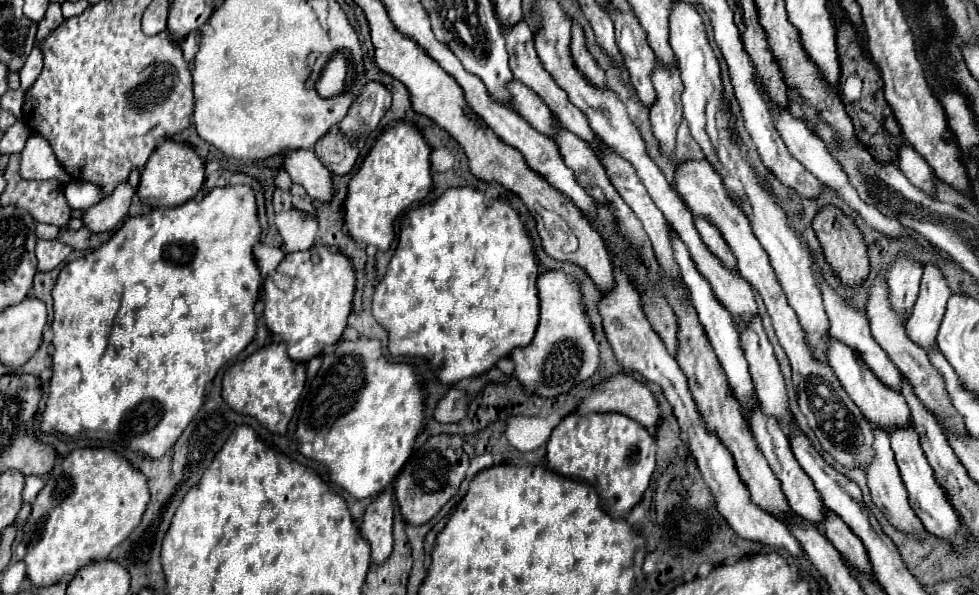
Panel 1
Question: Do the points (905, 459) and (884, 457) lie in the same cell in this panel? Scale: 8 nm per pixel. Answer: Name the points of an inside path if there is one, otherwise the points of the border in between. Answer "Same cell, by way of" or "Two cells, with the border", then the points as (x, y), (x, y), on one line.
Two cells, with the border (889, 431), (892, 452), (894, 452), (900, 478), (908, 493), (908, 502), (911, 504), (916, 516), (920, 517), (927, 533)

